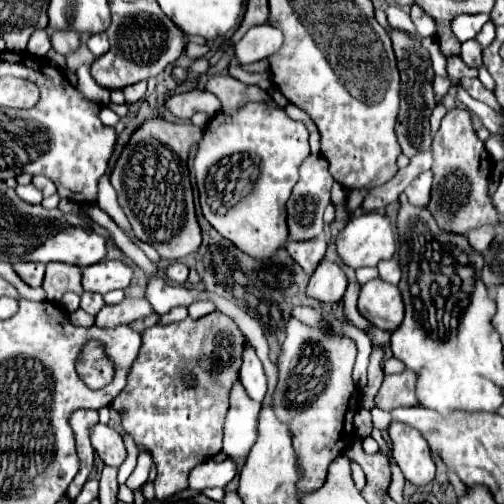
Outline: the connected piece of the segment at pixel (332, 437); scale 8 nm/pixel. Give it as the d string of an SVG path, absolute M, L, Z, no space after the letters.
M290 318L286 328L286 340L278 356L278 384L272 394L272 410L278 420L284 420L292 428L292 440L298 458L300 492L312 492L324 486L330 462L346 452L348 444L354 440L356 432L352 430L352 416L356 412L356 384L352 380L352 368L356 360L356 344L346 336L324 336L320 328L310 328L296 318Z

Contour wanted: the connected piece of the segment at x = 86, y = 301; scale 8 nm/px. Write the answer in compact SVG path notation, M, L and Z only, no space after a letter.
M84 292L82 294L82 302L80 302L80 308L86 310L88 314L96 316L100 312L100 308L104 306L104 298L100 294L92 294L92 292Z

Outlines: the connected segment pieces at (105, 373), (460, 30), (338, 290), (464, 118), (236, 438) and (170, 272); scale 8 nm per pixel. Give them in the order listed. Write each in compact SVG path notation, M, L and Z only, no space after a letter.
M88 342L76 364L78 376L91 389L102 389L114 377L114 367L98 342Z
M462 14L458 16L454 22L452 22L452 30L456 32L456 38L466 42L470 38L476 38L476 34L480 32L480 28L490 20L488 14L474 14L474 16L468 16L468 14Z
M322 260L318 264L318 268L314 270L314 274L310 276L306 294L318 302L334 304L334 302L342 300L346 286L348 286L348 280L346 280L346 274L342 272L342 268L334 262Z
M450 108L446 112L440 130L434 134L432 154L434 154L432 164L434 186L428 208L438 220L438 226L442 226L448 232L468 234L468 230L472 228L496 222L498 214L488 198L488 178L494 164L484 142L476 136L472 116L466 108Z
M240 382L230 388L230 408L226 414L226 424L224 424L224 448L222 448L222 452L226 456L230 456L230 458L248 456L252 444L258 438L258 412L260 412L260 404L244 392L244 386Z
M174 262L166 268L166 278L168 282L174 282L174 284L184 284L186 278L188 278L188 266L182 264L182 262Z

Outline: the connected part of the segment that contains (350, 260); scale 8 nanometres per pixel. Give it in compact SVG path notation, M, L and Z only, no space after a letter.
M362 212L348 220L346 228L336 238L336 254L350 268L376 266L380 260L392 258L396 252L396 232L392 230L388 218L380 212Z

